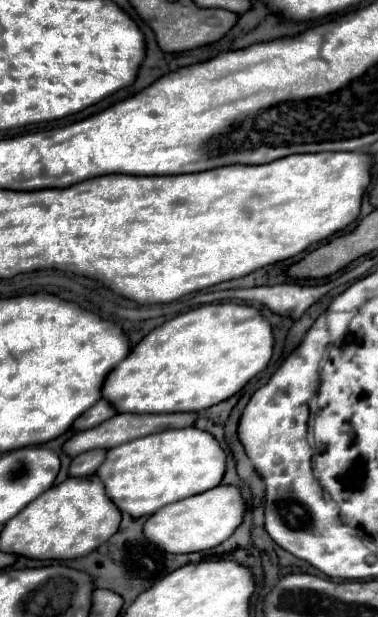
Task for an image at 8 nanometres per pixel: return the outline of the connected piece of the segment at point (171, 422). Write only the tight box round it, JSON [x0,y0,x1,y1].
[62,413,194,457]

